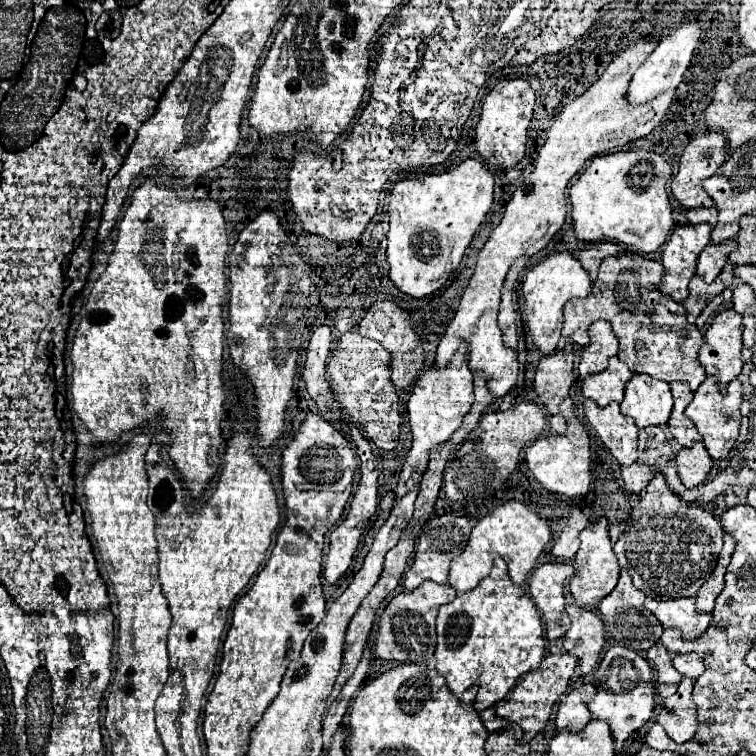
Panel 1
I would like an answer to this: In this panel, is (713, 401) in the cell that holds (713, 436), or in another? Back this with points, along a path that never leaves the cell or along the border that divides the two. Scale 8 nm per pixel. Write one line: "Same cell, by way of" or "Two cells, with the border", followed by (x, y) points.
Same cell, by way of (710, 418)

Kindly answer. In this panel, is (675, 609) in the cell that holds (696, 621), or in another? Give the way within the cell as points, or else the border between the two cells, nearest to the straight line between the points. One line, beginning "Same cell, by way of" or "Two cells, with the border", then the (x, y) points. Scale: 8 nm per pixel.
Same cell, by way of (685, 617)

